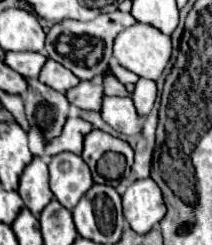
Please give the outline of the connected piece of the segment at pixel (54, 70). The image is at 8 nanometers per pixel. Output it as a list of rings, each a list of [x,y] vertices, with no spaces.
[[[48,59],[44,63],[44,69],[40,71],[38,79],[44,85],[48,85],[48,87],[60,91],[60,93],[66,93],[68,89],[72,89],[72,87],[76,87],[80,83],[80,79],[70,69],[66,69],[64,65],[60,65],[60,63],[52,61],[52,59]]]

